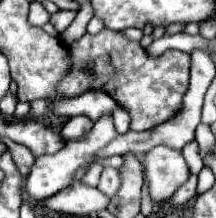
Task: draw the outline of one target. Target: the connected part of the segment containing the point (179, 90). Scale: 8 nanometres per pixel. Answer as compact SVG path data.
M102 29L96 35L86 33L82 39L70 45L70 57L72 69L58 85L58 93L68 99L78 97L90 89L108 93L118 105L128 109L132 117L132 131L146 131L172 119L176 109L180 109L182 97L188 89L190 53L170 49L162 57L154 59L148 57L138 41L130 41L118 31Z

